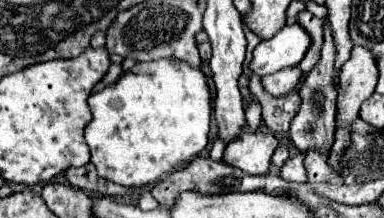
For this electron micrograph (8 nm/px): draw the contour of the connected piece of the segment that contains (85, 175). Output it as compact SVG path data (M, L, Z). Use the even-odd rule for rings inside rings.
M87 163L85 167L69 167L65 173L65 179L71 187L79 187L79 189L87 189L87 191L97 191L101 195L129 195L135 191L135 187L123 187L117 183L111 183L107 179L99 179L95 165Z

